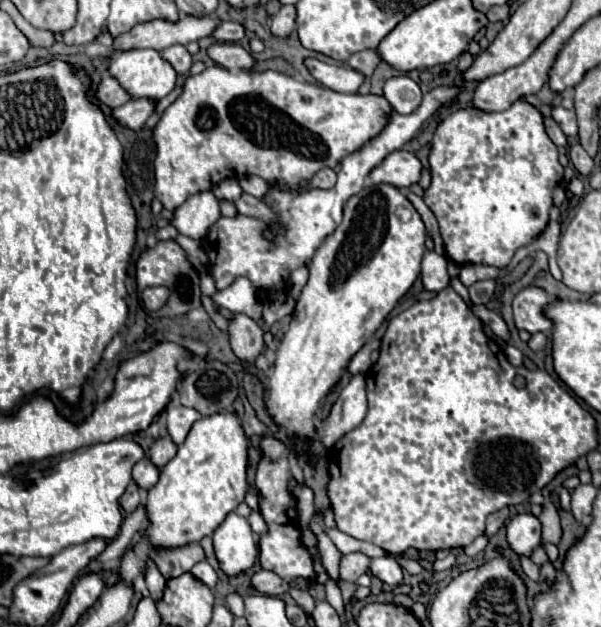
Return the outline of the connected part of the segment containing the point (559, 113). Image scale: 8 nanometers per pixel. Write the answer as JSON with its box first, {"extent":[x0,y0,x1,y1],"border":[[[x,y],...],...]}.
{"extent":[551,106,577,138],"border":[[[551,106],[551,116],[561,126],[565,136],[569,136],[569,138],[577,136],[577,116],[575,116],[575,110],[565,110],[563,106]]]}

